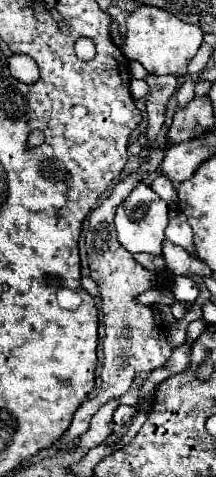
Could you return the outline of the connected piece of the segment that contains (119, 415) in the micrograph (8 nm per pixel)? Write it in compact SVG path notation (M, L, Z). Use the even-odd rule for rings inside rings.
M118 406L114 412L114 422L116 424L128 424L136 414L138 414L138 410L134 406Z

